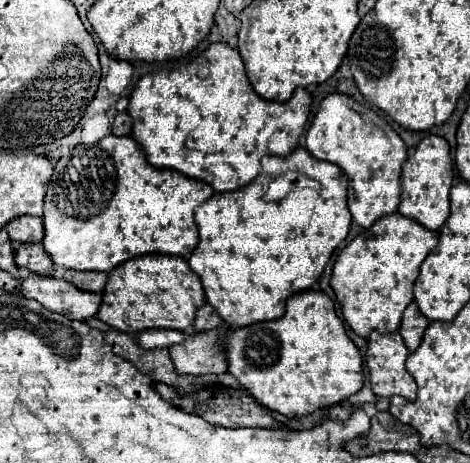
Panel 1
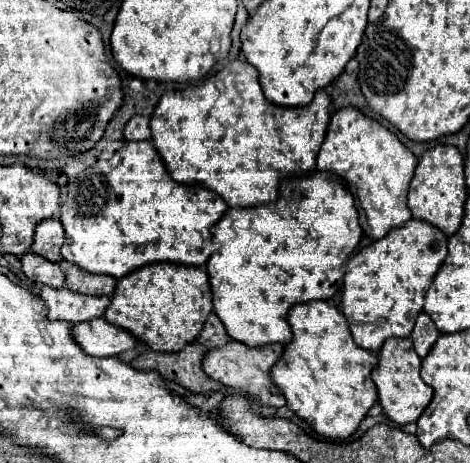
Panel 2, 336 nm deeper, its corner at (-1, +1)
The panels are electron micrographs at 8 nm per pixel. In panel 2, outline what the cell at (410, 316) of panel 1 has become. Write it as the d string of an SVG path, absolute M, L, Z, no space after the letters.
M421 311L417 317L417 323L415 323L415 329L411 333L411 341L413 341L415 351L421 359L429 353L429 349L433 347L437 337L439 337L439 331L437 331L435 323L431 321L431 317L425 311Z

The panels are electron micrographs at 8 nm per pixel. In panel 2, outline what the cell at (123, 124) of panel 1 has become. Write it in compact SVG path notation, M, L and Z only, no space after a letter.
M133 115L125 127L125 141L147 141L147 139L151 139L149 117Z

